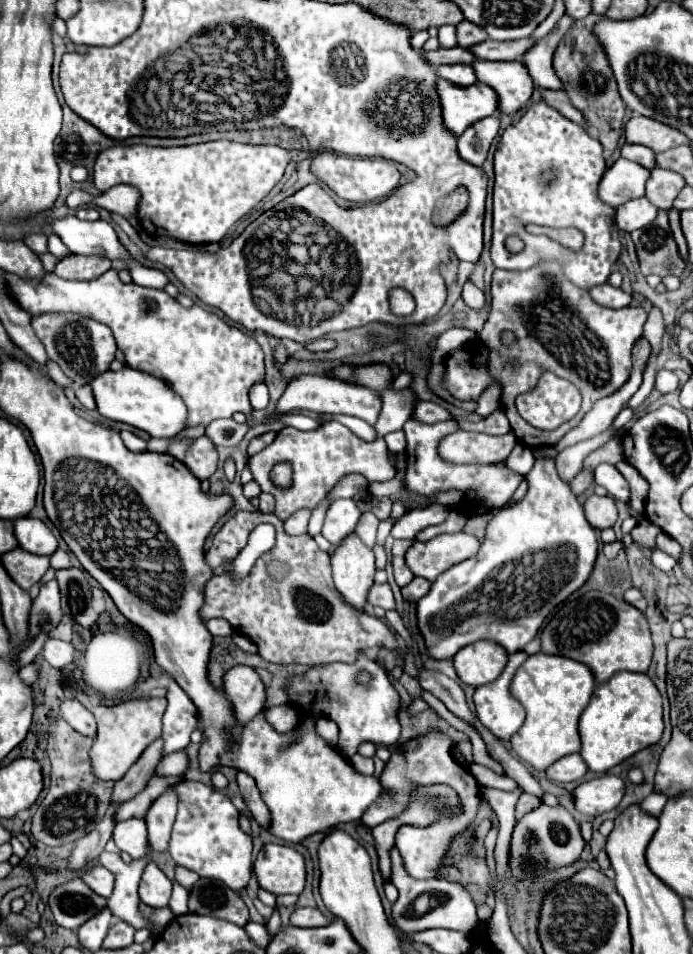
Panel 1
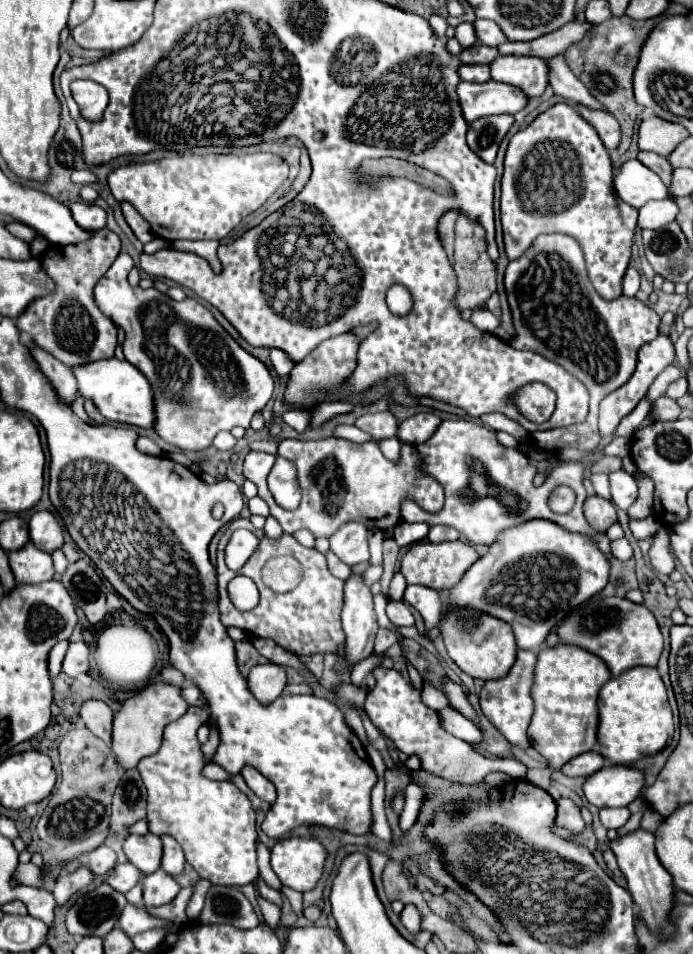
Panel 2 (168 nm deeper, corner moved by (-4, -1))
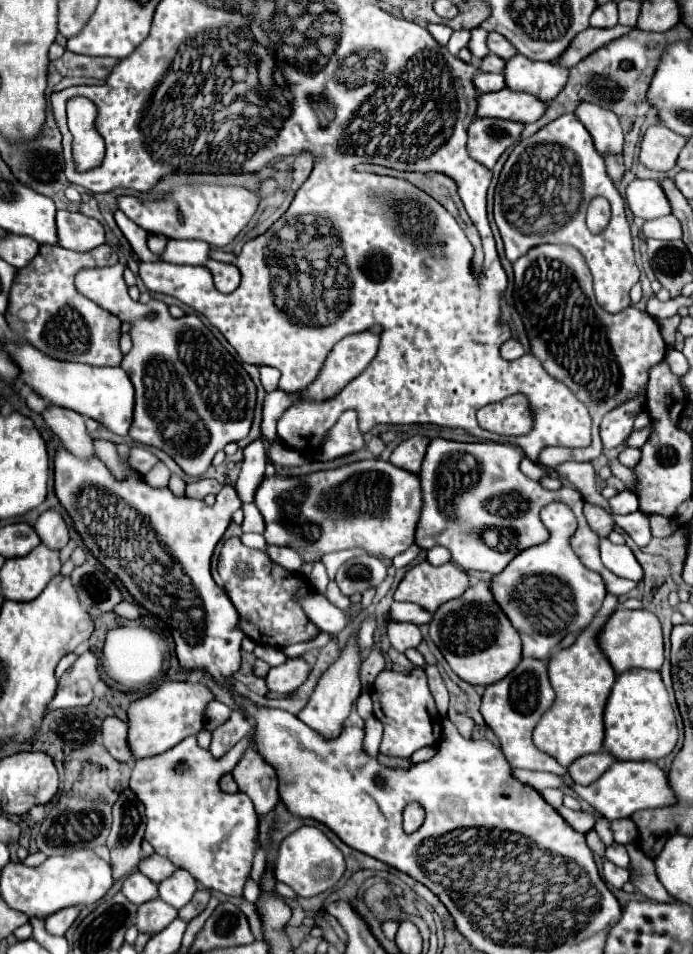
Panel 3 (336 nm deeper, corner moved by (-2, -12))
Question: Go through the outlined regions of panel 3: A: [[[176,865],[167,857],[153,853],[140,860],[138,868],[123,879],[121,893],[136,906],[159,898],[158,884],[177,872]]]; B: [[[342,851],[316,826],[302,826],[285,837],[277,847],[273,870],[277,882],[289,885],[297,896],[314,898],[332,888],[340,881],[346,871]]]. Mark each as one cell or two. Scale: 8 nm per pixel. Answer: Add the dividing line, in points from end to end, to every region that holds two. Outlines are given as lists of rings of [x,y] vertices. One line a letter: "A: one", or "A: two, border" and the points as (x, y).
A: two, border (137, 870), (147, 876), (157, 884)
B: one

